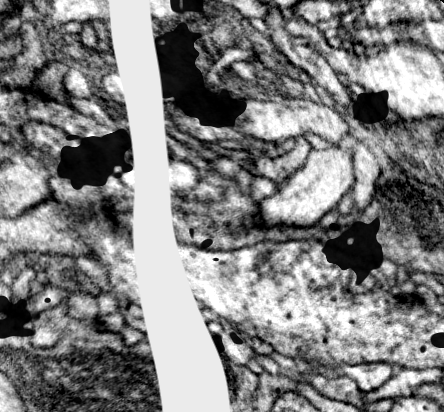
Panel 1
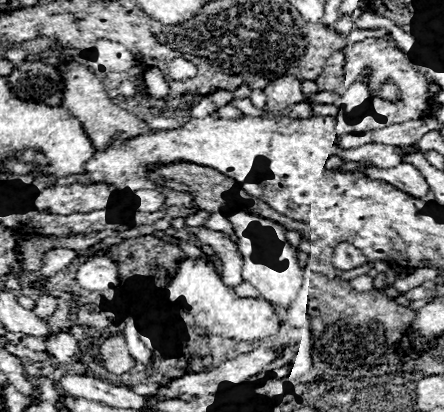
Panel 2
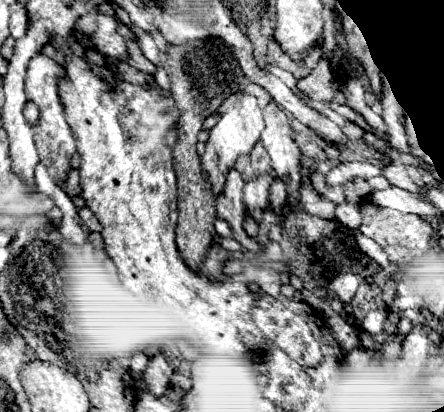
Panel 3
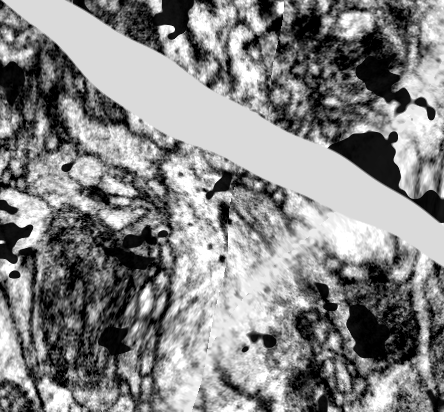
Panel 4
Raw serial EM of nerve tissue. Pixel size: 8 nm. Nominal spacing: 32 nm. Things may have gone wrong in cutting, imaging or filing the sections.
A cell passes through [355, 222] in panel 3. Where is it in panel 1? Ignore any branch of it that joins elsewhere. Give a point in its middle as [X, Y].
[244, 70]

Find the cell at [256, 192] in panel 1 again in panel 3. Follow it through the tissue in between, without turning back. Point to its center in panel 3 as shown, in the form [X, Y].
[232, 207]

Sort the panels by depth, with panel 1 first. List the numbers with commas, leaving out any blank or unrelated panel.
1, 2, 4, 3

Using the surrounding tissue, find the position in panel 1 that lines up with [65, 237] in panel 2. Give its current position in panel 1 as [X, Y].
[72, 107]

